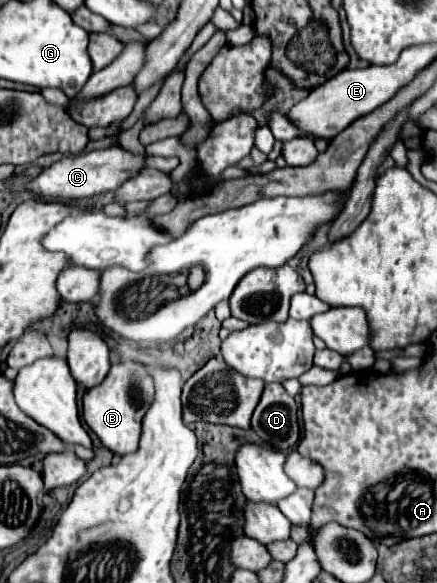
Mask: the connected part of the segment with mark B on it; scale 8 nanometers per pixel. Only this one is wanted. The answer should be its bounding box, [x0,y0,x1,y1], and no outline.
[83,362,153,456]

